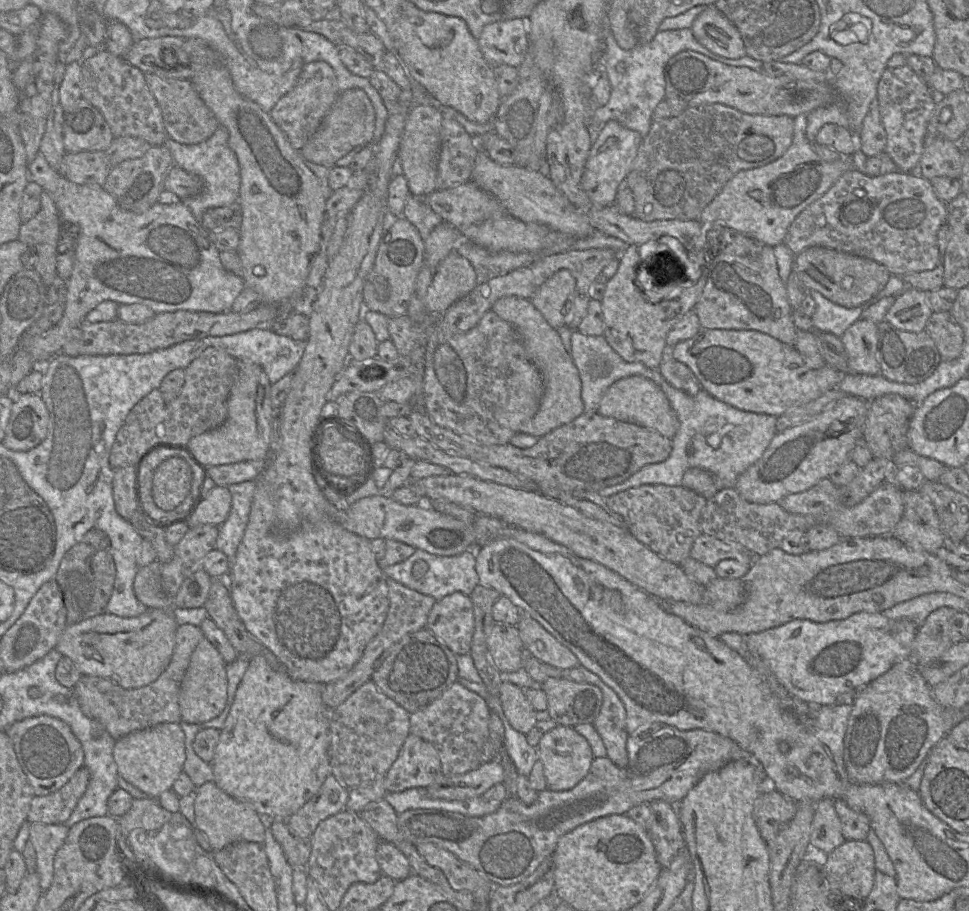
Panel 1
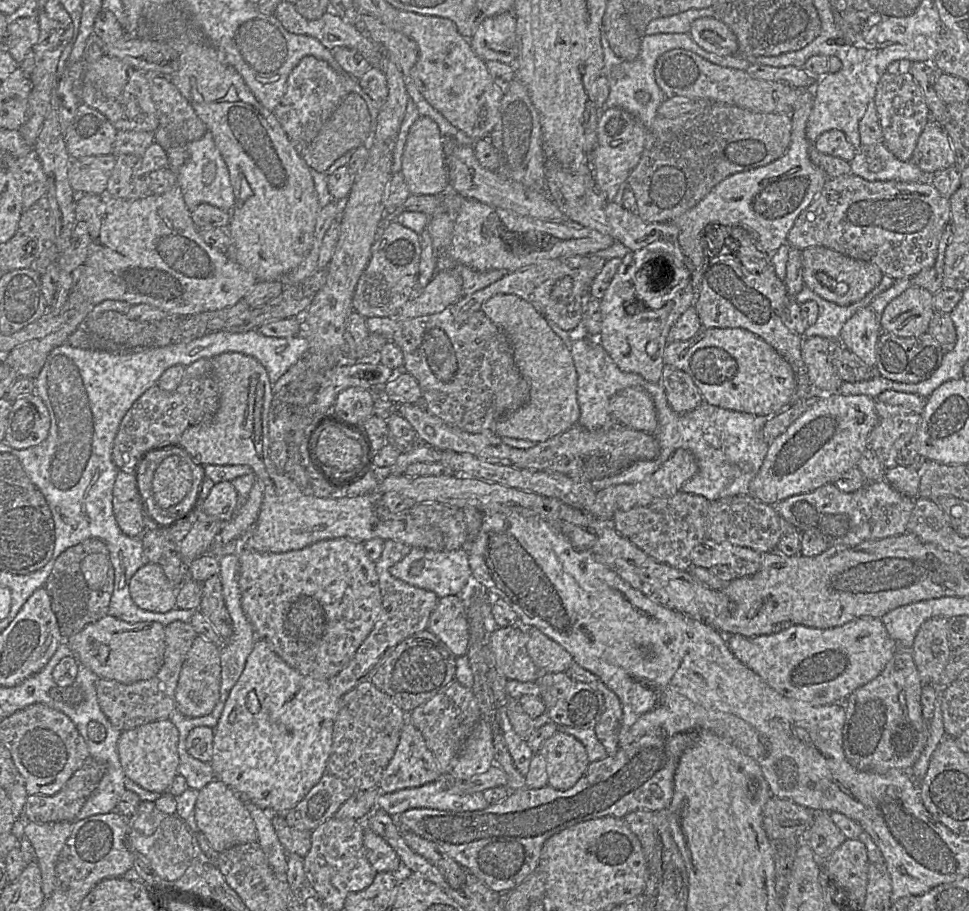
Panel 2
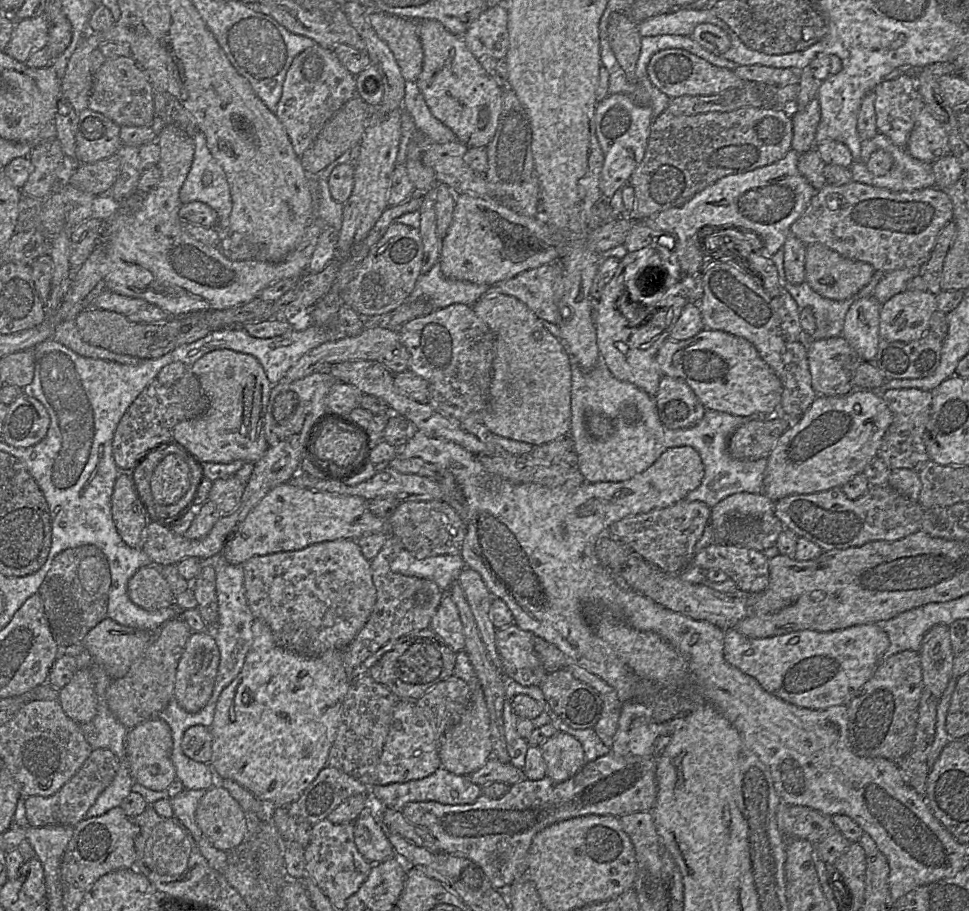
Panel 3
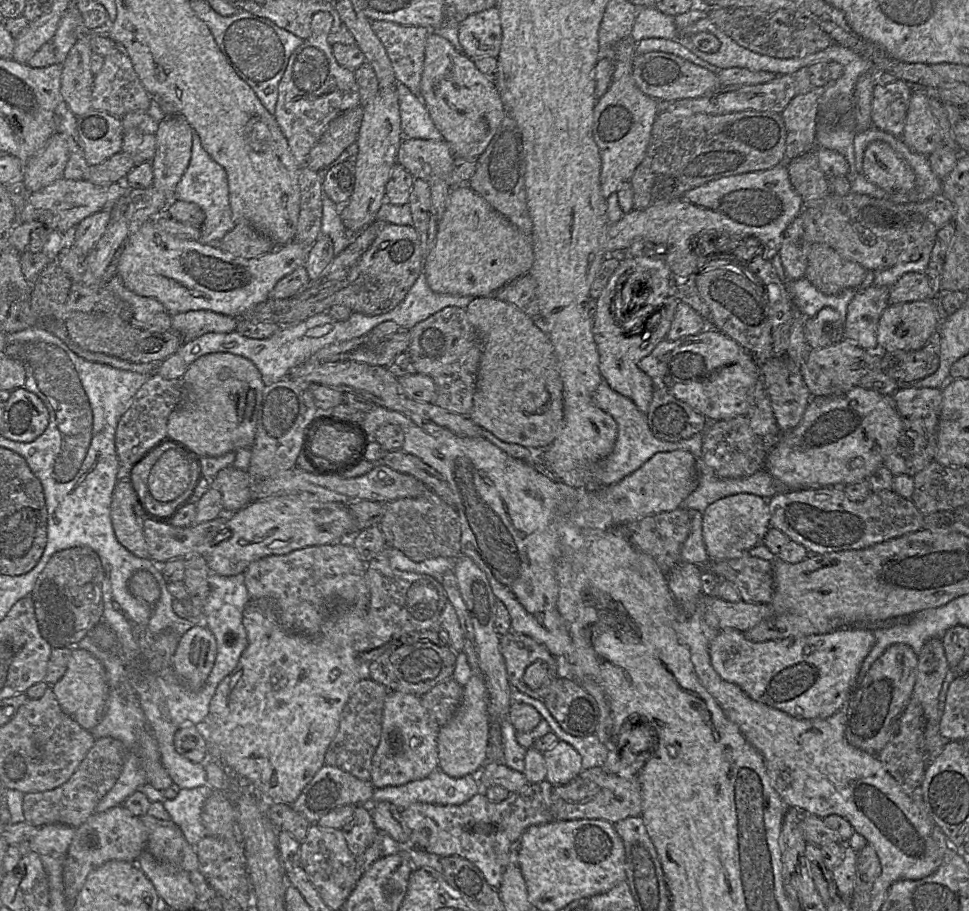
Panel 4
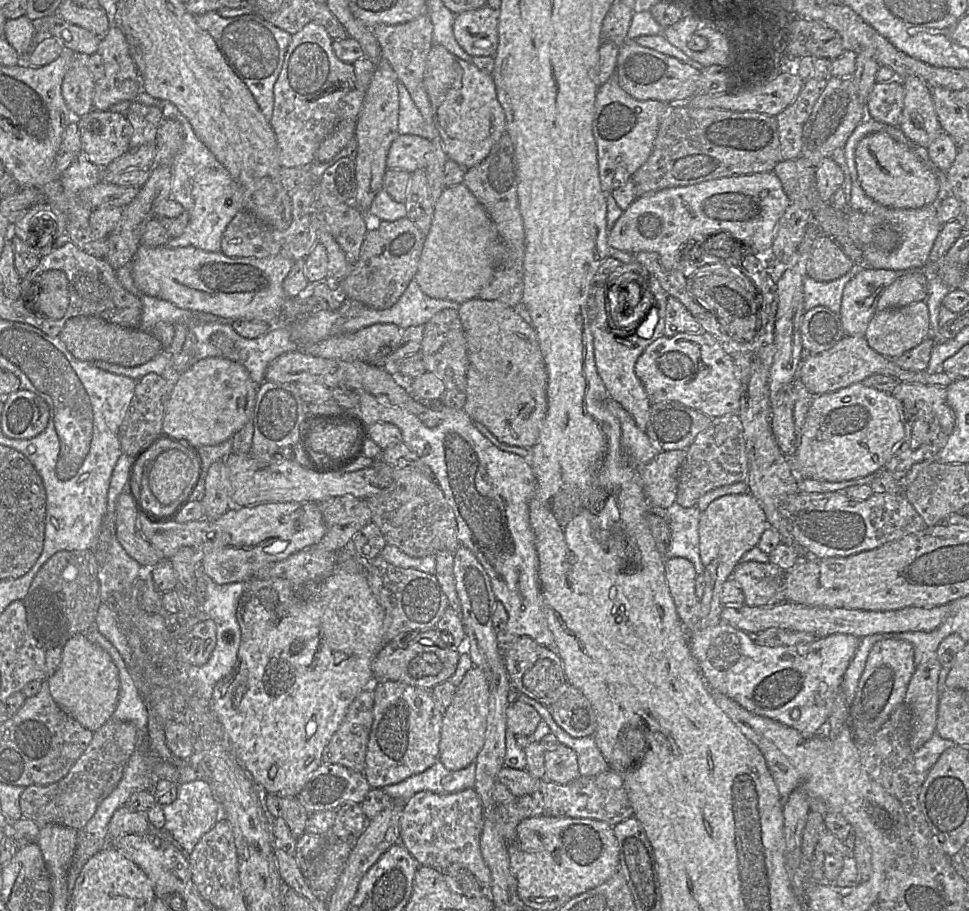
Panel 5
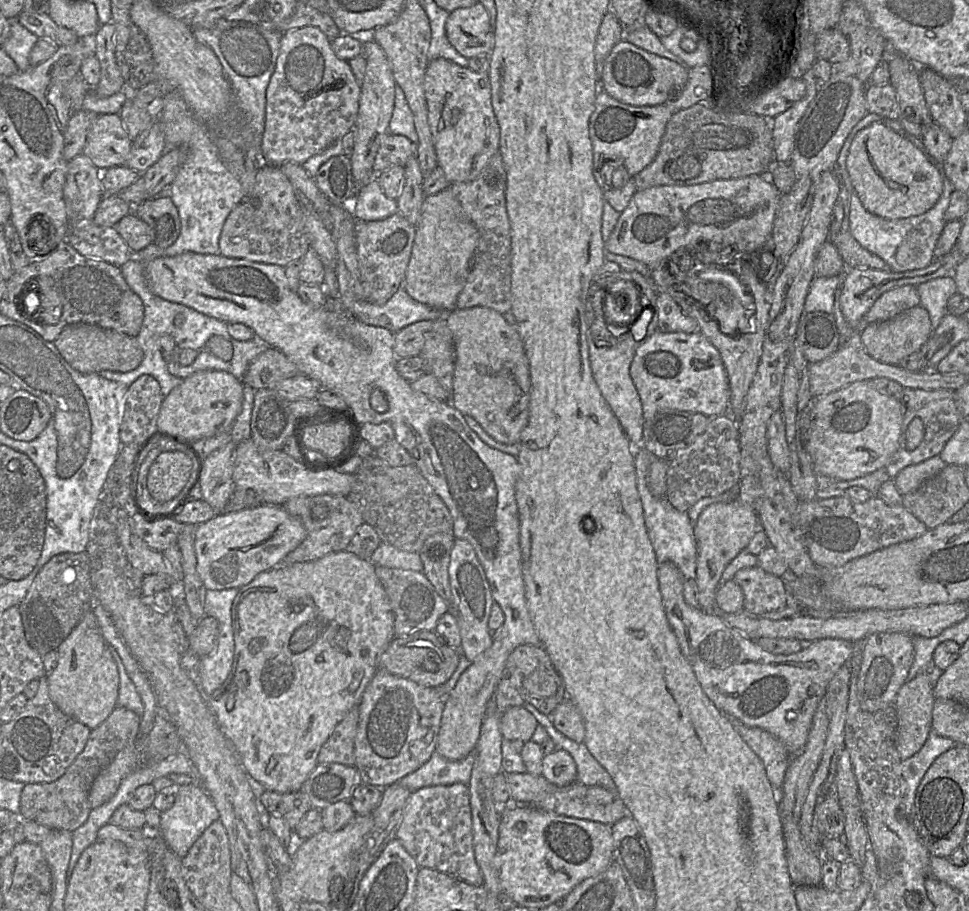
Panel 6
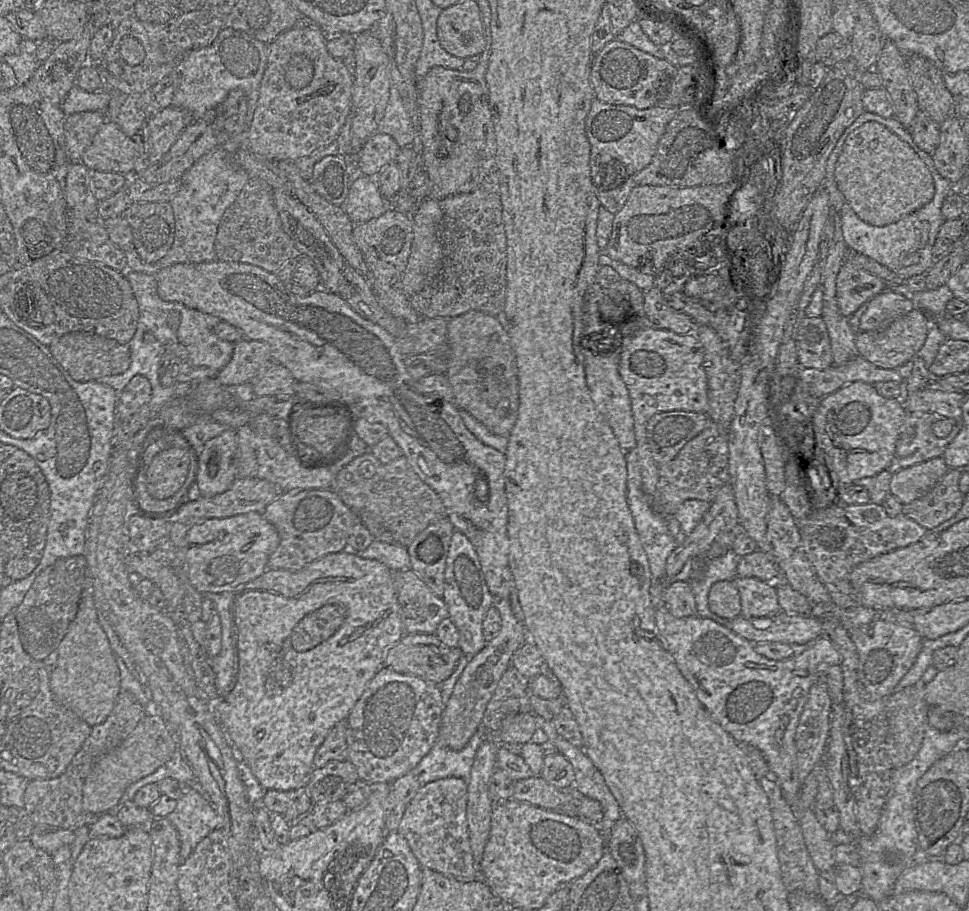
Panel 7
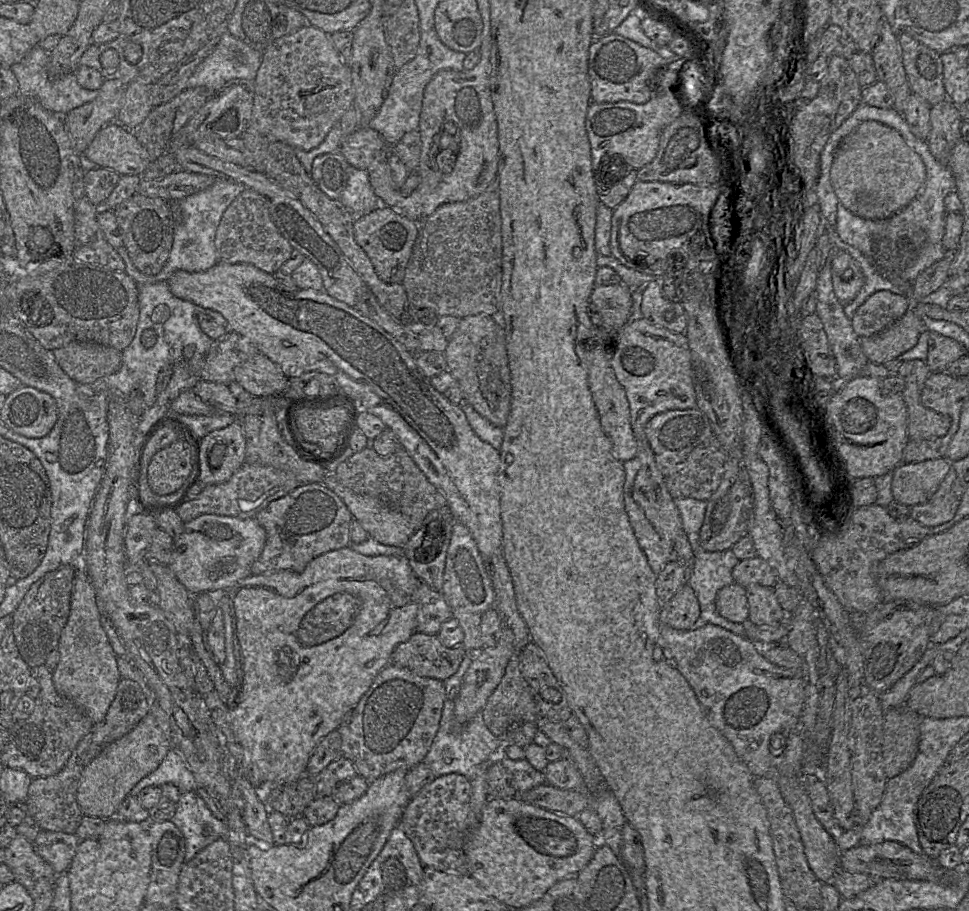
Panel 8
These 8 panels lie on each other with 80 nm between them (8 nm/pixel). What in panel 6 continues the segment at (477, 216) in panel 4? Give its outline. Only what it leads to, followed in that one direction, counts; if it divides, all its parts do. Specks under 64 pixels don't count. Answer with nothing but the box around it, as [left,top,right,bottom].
[403,187,479,311]

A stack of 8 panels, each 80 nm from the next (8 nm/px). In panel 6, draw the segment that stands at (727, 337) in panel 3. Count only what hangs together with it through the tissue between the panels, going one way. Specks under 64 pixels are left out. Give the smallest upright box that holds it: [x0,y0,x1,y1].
[630,330,731,421]

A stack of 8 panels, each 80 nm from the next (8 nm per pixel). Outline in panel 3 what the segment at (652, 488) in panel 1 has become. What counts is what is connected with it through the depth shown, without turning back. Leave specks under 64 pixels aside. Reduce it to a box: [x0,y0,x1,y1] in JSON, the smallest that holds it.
[609,499,710,574]

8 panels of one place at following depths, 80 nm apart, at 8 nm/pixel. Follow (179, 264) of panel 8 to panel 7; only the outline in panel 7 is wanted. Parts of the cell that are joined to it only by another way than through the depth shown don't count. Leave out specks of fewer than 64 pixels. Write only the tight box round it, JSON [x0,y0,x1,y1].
[125,129,248,275]

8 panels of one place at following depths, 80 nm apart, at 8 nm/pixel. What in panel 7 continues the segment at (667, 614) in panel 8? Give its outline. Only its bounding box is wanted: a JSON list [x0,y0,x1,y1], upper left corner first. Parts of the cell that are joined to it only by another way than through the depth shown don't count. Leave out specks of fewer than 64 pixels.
[663,581,697,618]

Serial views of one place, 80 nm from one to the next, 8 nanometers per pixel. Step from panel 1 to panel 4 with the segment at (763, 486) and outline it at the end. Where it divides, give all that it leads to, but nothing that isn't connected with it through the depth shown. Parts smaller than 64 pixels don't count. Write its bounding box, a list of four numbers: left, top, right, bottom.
[765,386,903,490]

